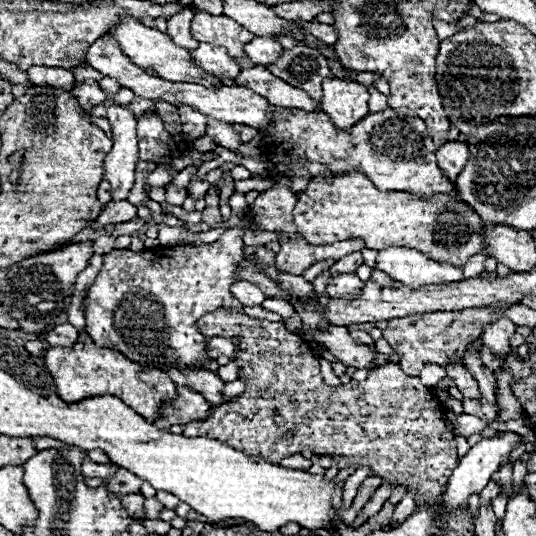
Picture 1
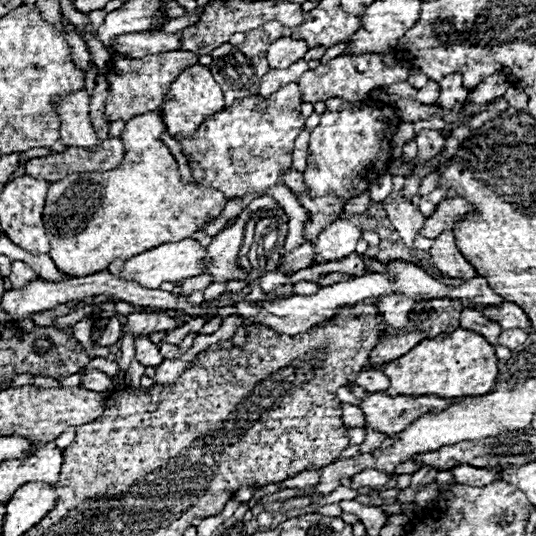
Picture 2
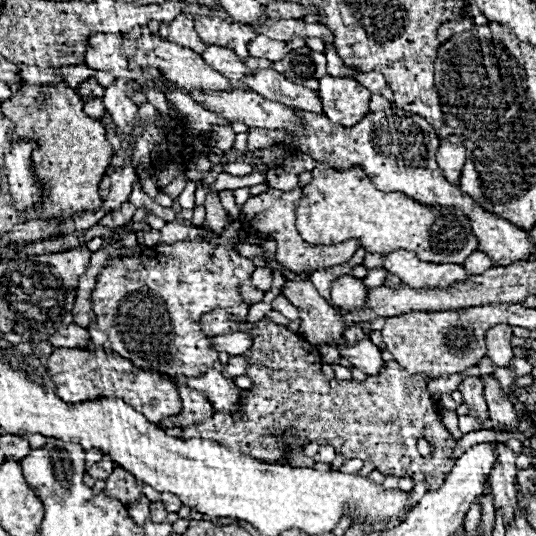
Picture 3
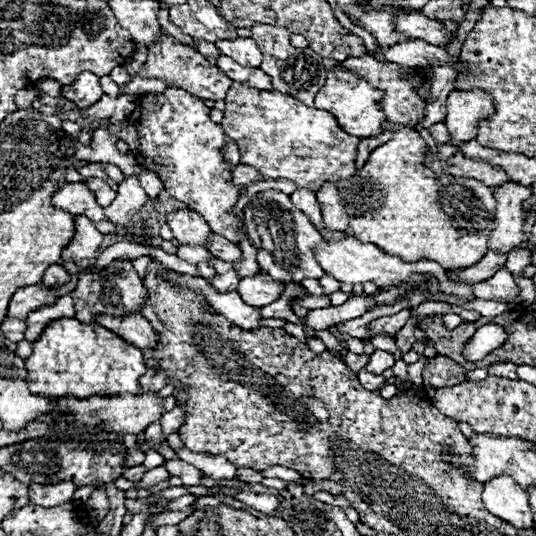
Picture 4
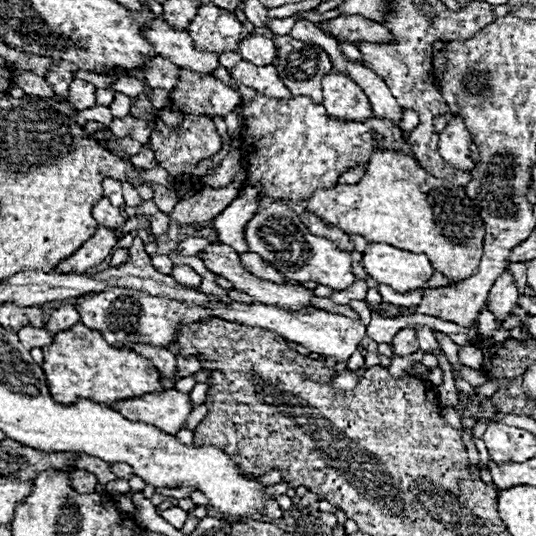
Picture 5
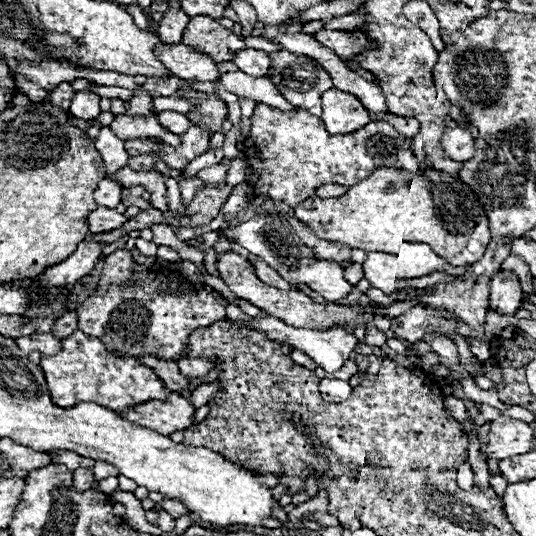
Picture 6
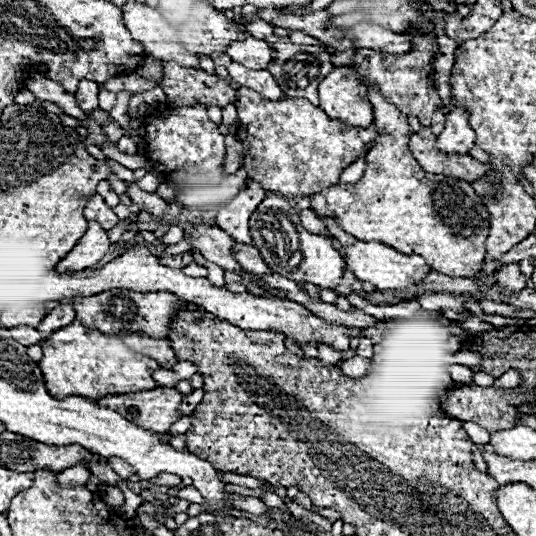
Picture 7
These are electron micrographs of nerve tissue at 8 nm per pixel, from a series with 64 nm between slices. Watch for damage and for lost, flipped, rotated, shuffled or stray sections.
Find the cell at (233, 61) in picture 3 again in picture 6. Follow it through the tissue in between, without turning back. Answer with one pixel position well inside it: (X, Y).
(188, 65)

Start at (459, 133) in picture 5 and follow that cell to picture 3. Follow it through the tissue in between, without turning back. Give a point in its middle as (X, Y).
(451, 157)

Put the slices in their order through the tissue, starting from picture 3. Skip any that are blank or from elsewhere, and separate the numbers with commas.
3, 1, 6, 5, 7, 2, 4

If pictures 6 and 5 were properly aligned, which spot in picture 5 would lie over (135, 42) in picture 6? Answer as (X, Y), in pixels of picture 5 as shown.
(136, 34)

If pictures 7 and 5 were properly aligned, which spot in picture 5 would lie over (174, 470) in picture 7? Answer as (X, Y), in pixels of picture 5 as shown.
(183, 473)

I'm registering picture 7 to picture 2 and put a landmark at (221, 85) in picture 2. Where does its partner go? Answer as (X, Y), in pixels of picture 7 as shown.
(319, 83)

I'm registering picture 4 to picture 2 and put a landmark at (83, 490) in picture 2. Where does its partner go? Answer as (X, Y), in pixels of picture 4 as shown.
(459, 486)

